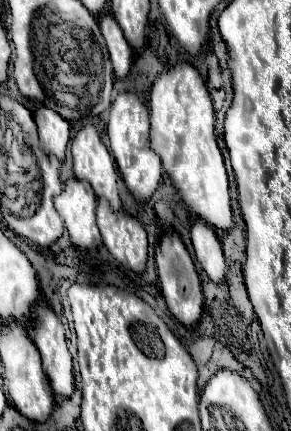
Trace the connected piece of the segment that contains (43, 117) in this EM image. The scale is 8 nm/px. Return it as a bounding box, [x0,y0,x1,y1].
[34,107,70,161]

